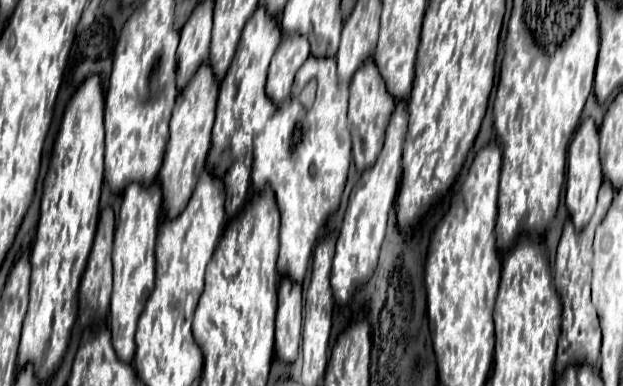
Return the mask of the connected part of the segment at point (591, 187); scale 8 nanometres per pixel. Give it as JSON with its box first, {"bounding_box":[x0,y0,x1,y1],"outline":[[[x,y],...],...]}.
{"bounding_box":[565,117,603,231],"outline":[[[589,117],[579,125],[569,145],[569,157],[567,157],[567,199],[565,201],[577,231],[583,231],[587,227],[587,221],[593,217],[601,183],[603,183],[603,173],[599,163],[599,133],[593,119]]]}

